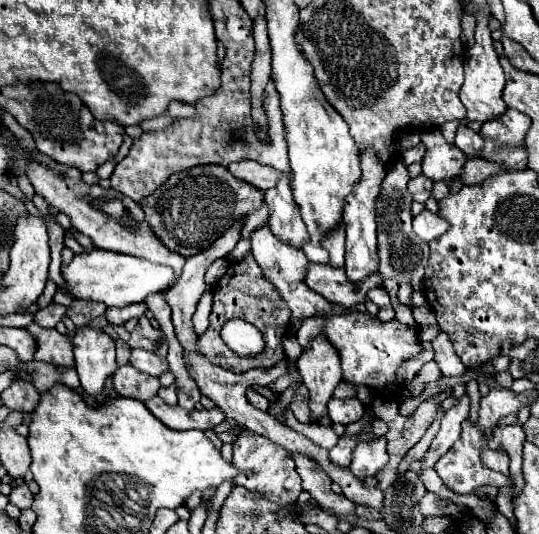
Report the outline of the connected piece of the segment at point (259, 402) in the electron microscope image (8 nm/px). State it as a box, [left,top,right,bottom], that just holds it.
[246,389,270,411]

